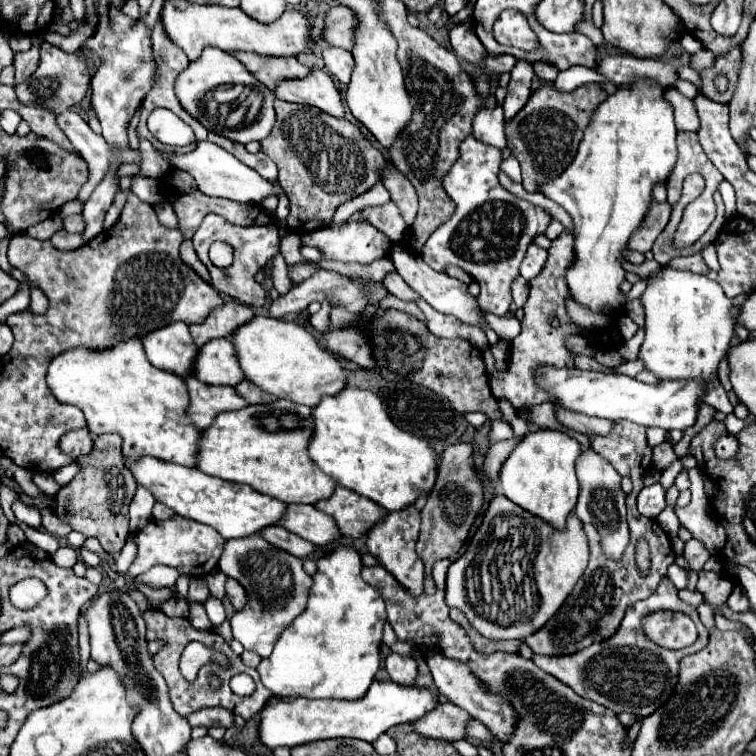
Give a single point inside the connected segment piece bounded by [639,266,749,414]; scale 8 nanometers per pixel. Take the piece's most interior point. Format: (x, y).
(688, 321)

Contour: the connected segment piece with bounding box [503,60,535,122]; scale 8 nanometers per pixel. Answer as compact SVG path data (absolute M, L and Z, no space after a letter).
M519 60L517 66L511 70L511 82L507 86L507 98L503 102L507 122L525 106L525 100L529 100L533 76L533 68L525 60Z

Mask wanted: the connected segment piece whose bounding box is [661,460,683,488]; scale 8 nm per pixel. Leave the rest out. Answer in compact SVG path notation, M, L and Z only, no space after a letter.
M675 460L669 468L665 468L663 470L663 474L661 474L661 482L665 482L665 488L669 488L671 484L673 484L673 480L675 480L675 476L677 476L677 472L681 470L683 466L681 466L681 462L679 460Z

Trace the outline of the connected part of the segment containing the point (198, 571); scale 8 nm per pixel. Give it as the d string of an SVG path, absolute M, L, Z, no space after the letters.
M175 514L173 518L169 518L165 522L149 523L141 528L137 532L135 544L137 544L137 556L131 564L131 568L127 570L127 574L133 578L147 572L149 568L153 568L157 564L173 566L179 570L179 574L187 574L187 576L207 576L209 572L213 572L217 568L225 538L217 530L209 530L205 524L199 524L199 522L181 518Z

